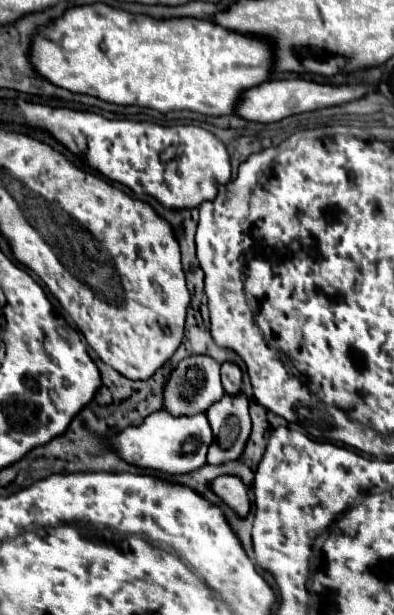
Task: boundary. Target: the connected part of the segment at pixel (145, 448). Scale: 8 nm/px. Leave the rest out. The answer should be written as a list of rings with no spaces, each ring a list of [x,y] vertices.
[[[157,411],[141,425],[131,425],[125,429],[125,433],[117,433],[117,441],[113,441],[113,449],[117,449],[117,455],[135,467],[141,469],[155,469],[169,475],[181,475],[191,473],[193,469],[199,469],[205,465],[207,447],[213,441],[213,433],[207,421],[207,415],[191,415],[191,417],[171,417],[165,411]]]

